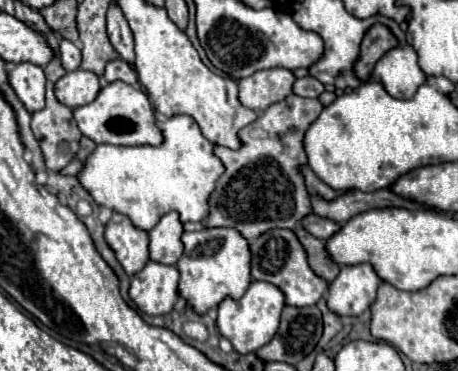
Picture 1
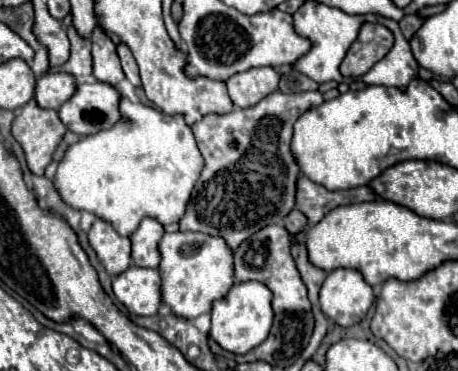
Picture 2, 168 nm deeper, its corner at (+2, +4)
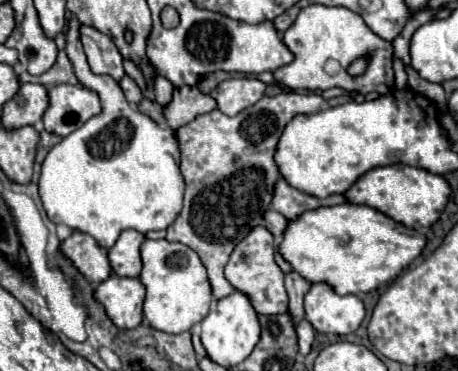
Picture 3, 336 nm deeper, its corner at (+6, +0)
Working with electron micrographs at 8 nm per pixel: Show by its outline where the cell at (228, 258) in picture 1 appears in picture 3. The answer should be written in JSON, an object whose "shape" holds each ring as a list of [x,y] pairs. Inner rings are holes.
{"shape":[[[144,239],[140,245],[140,257],[142,271],[138,279],[146,287],[142,311],[150,327],[164,333],[182,333],[208,315],[212,303],[212,289],[208,285],[208,275],[204,265],[200,263],[198,253],[194,253],[188,245],[182,243],[170,243],[166,239]]]}

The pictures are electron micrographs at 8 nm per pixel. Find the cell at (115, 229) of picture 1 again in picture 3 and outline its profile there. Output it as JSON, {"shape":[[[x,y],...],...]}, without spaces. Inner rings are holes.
{"shape":[[[74,231],[60,243],[60,251],[92,285],[106,281],[112,273],[112,267],[108,265],[108,251],[96,245],[96,241],[86,233]]]}

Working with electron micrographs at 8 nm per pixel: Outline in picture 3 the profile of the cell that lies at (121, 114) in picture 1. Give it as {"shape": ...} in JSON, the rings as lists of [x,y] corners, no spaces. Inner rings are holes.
{"shape":[[[56,85],[48,89],[50,105],[44,111],[44,129],[66,137],[92,115],[100,113],[100,99],[82,85]]]}

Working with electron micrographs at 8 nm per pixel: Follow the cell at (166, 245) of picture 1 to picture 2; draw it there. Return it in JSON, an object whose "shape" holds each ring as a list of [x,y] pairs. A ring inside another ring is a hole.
{"shape":[[[148,217],[140,223],[136,233],[132,233],[132,261],[138,267],[158,267],[162,261],[160,255],[160,237],[164,235],[164,225]]]}

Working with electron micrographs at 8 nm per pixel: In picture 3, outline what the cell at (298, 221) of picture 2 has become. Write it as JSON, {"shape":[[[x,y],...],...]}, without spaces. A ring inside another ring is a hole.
{"shape":[[[268,209],[268,211],[264,213],[264,225],[266,225],[266,229],[268,229],[276,239],[282,237],[286,223],[288,223],[288,219],[286,219],[284,215],[276,213],[274,209]]]}

